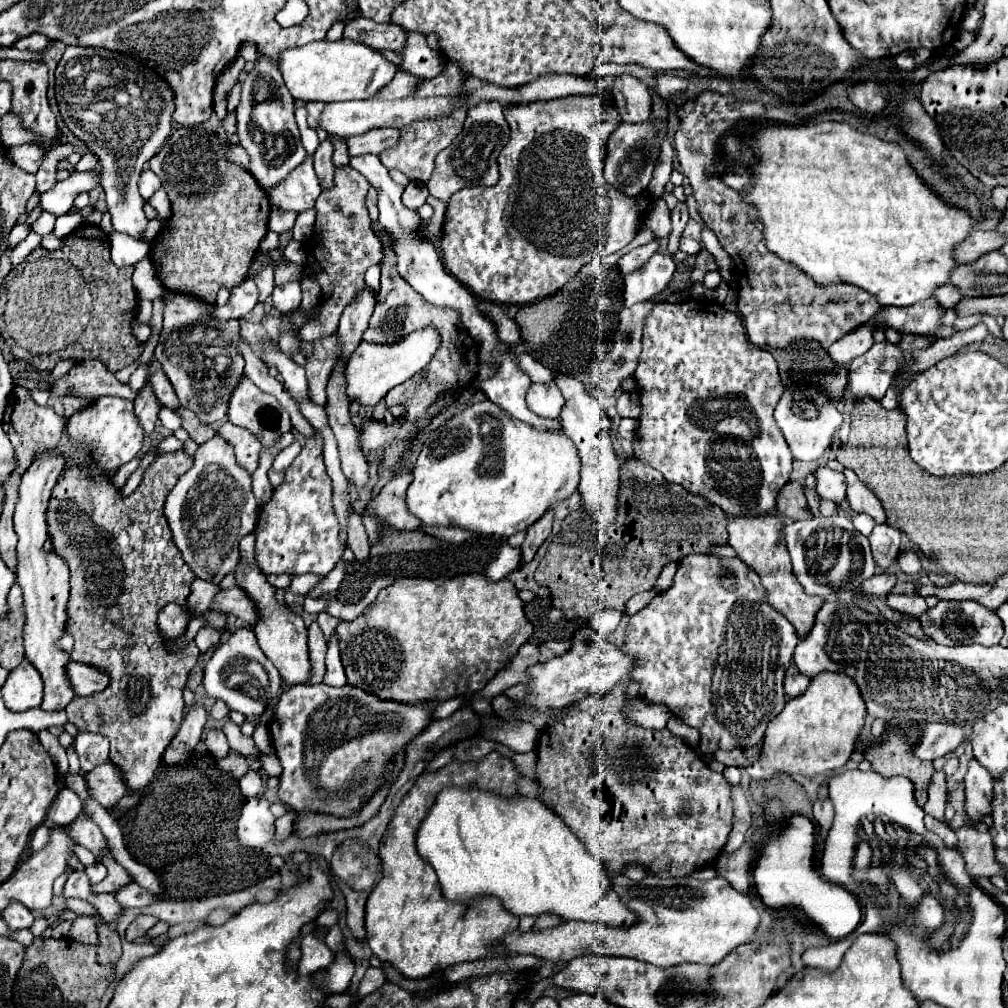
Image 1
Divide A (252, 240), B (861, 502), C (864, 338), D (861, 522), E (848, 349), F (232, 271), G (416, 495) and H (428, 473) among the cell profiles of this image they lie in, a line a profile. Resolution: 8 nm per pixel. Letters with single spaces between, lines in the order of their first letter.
A F
B
C E
D
G H

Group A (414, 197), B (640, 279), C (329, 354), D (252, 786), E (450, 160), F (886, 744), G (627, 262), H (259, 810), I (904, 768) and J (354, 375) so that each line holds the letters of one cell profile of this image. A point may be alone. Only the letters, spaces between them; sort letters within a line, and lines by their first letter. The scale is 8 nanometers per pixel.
A
B
C
D
E
F I
G
H
J

